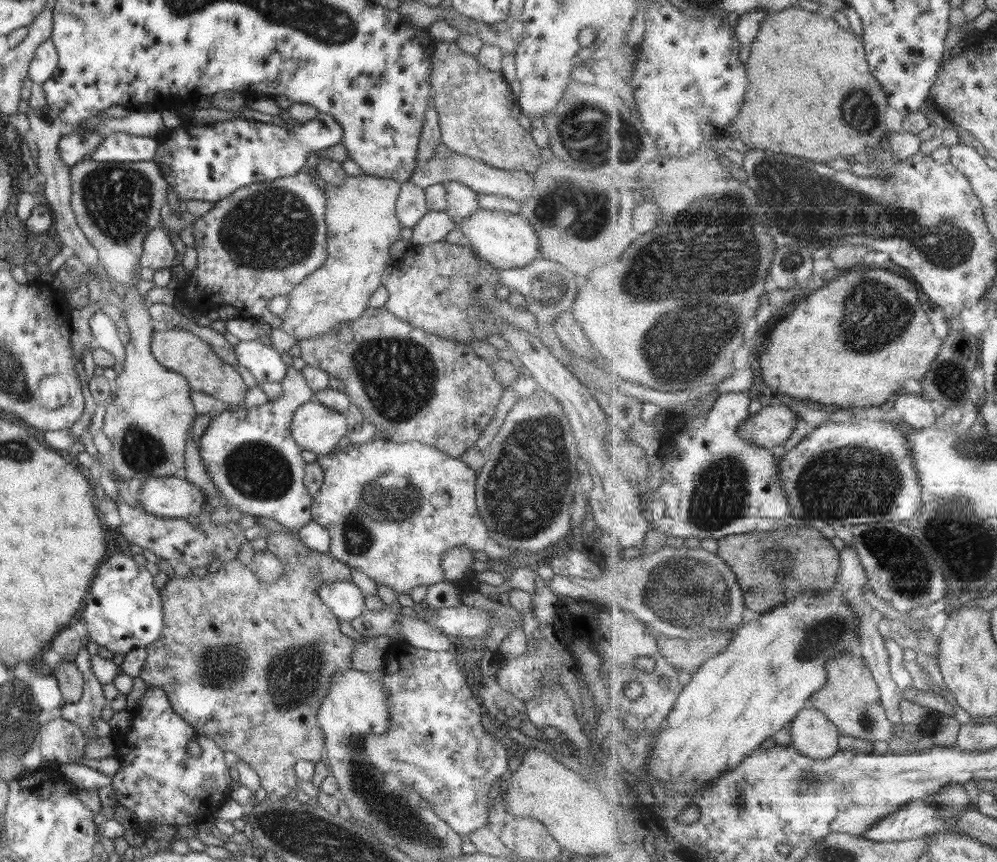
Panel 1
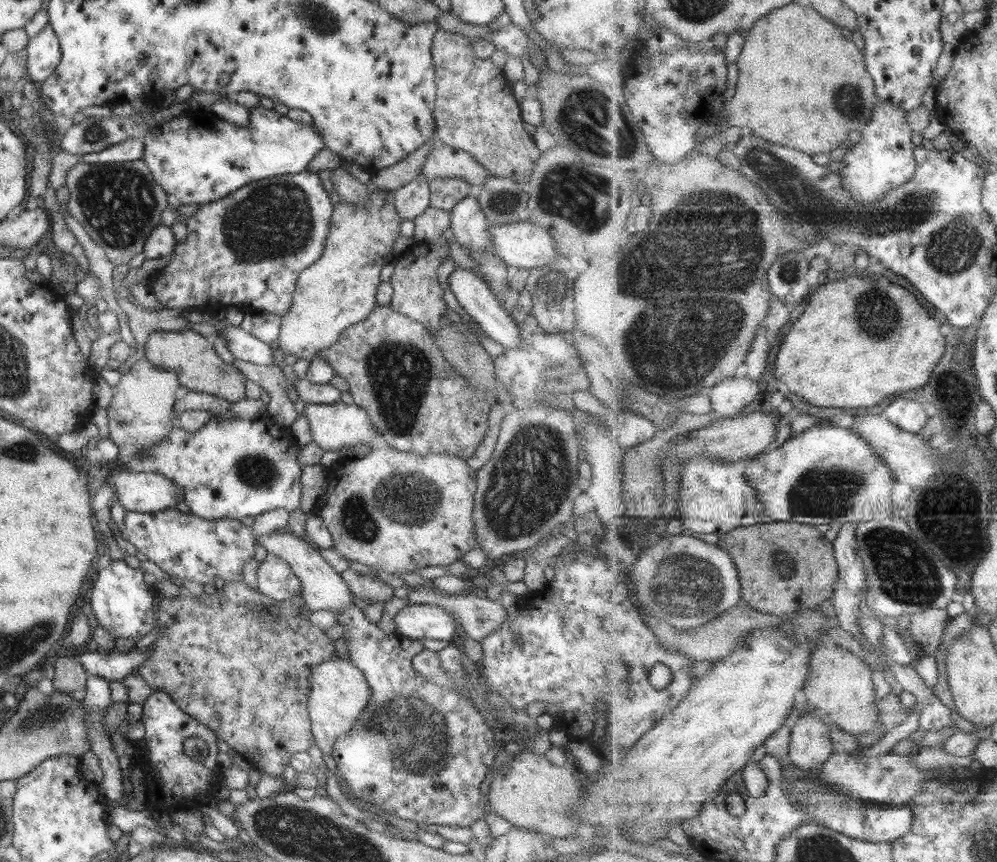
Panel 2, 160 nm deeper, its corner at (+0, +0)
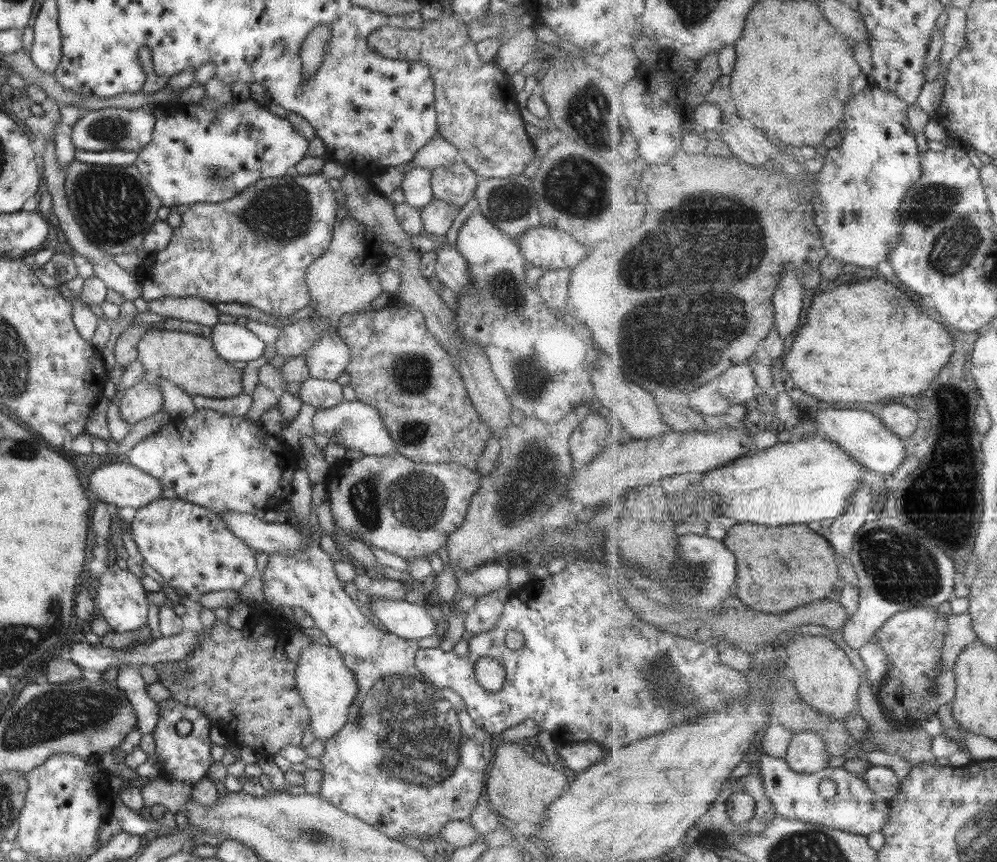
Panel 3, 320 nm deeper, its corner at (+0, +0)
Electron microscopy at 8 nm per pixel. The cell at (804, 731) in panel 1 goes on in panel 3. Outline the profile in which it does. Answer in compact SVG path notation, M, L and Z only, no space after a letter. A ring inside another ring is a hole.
M812 730L794 735L786 761L795 772L805 774L821 772L836 762L823 737Z

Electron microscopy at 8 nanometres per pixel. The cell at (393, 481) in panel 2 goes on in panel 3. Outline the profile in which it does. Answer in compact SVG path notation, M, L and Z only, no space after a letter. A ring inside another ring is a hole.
M397 452L386 454L385 456L367 456L363 455L362 458L355 458L351 460L342 460L336 462L329 469L326 483L326 498L329 502L330 513L332 514L332 520L338 527L341 527L345 532L349 533L352 538L361 540L363 544L367 546L373 546L374 548L380 548L386 550L391 554L396 554L401 558L407 560L411 557L423 557L429 553L435 553L435 550L446 543L446 536L452 531L458 528L465 518L467 507L469 506L472 494L477 491L481 476L475 471L471 471L460 464L449 463L442 461L441 464L425 464L418 463L401 456Z

